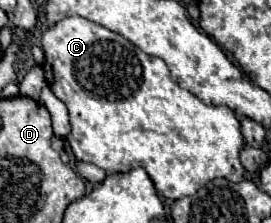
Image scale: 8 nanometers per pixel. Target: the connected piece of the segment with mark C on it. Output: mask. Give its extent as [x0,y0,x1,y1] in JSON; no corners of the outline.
[42,16,244,200]

